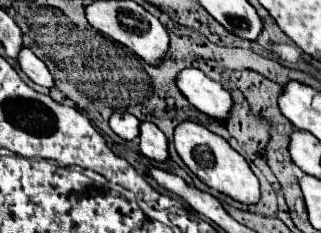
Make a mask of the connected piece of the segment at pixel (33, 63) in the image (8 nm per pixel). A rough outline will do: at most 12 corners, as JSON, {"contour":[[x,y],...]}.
{"contour":[[22,46],[22,72],[40,86],[54,86],[50,72],[30,48]]}

